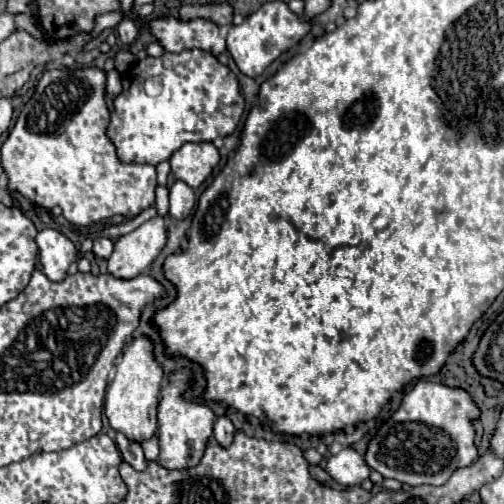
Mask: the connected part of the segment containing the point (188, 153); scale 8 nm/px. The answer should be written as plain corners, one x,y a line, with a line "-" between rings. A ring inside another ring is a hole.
212,142
184,144
170,158
170,170
176,180
186,182
190,188
198,188
220,162
220,154

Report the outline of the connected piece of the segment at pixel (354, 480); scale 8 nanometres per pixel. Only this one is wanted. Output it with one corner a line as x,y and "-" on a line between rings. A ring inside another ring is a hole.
344,448
338,454
332,454
326,462
326,472
342,486
360,484
370,476
370,468
366,468
362,456
352,448

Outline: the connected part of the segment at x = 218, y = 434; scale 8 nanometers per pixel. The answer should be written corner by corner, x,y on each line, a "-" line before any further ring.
218,416
216,418
216,422
214,422
214,438
222,444
222,446
226,446
226,444
230,444
230,440
234,438
234,424
232,424
232,420
228,418
228,416

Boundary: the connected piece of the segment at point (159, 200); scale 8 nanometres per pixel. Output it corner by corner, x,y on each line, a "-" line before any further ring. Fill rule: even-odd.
156,188
156,216
168,216
168,188

